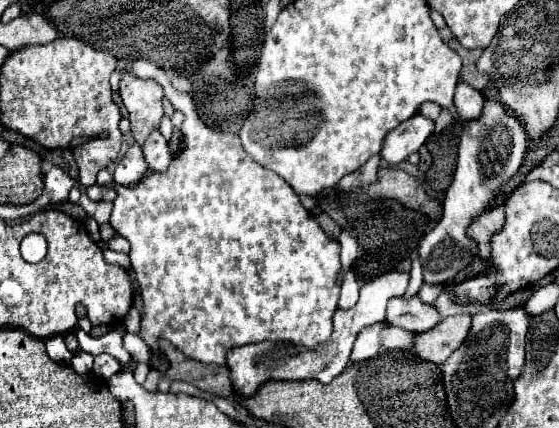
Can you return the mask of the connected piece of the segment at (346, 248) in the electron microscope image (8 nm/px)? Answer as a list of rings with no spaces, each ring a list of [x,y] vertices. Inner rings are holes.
[[[341,231],[339,243],[341,243],[341,271],[337,275],[337,285],[343,283],[343,277],[349,269],[349,261],[357,259],[357,241],[347,231]]]

